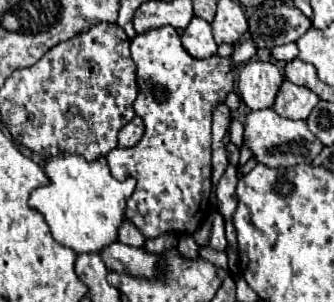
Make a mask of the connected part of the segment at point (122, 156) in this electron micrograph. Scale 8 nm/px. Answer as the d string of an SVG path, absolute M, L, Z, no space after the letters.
M162 26L146 34L138 34L130 44L132 60L136 62L138 98L134 112L144 122L144 136L132 148L114 148L106 158L114 178L136 178L136 190L126 206L126 216L144 234L144 238L156 238L160 234L192 234L208 214L208 198L212 190L212 164L210 164L210 126L212 108L224 102L234 88L232 56L210 56L206 60L192 58L182 42L180 34L172 26Z

